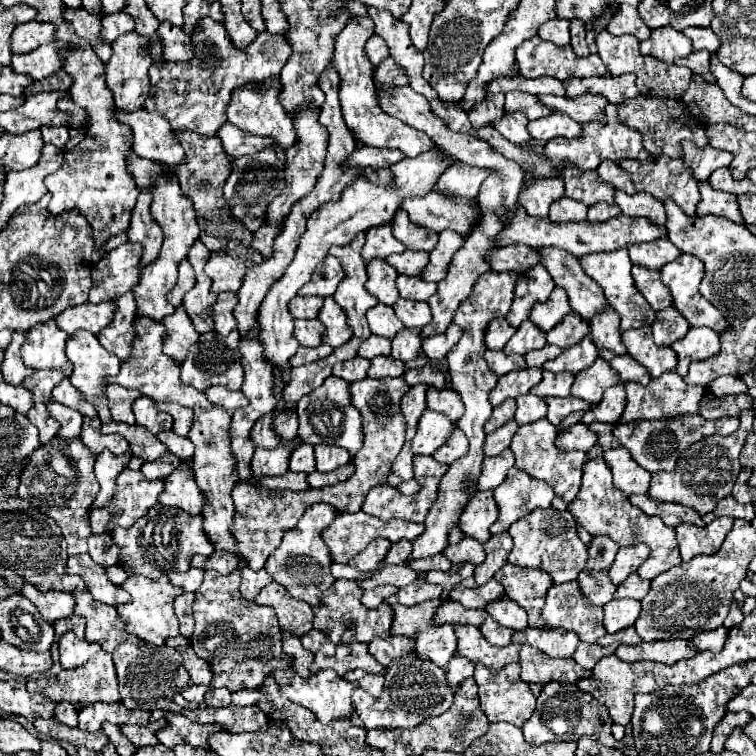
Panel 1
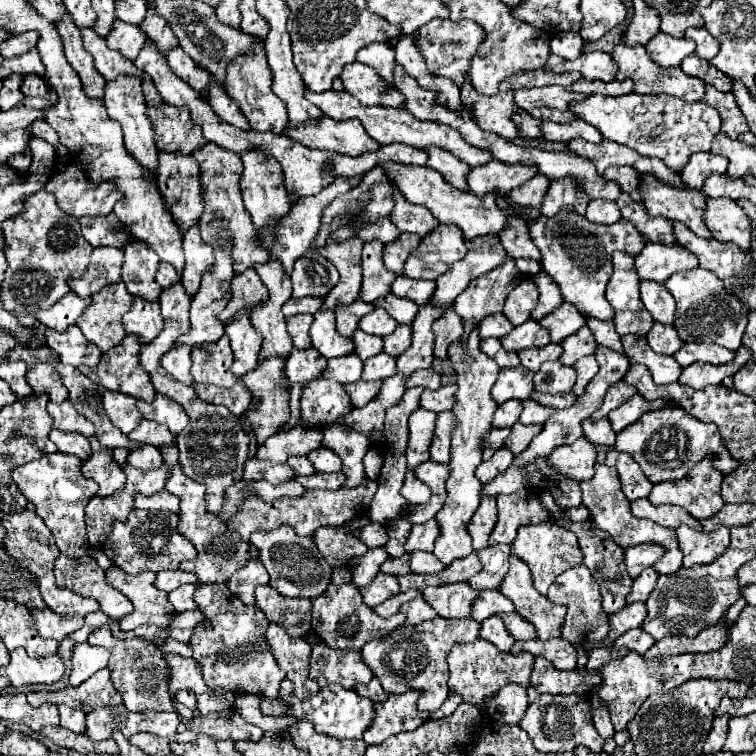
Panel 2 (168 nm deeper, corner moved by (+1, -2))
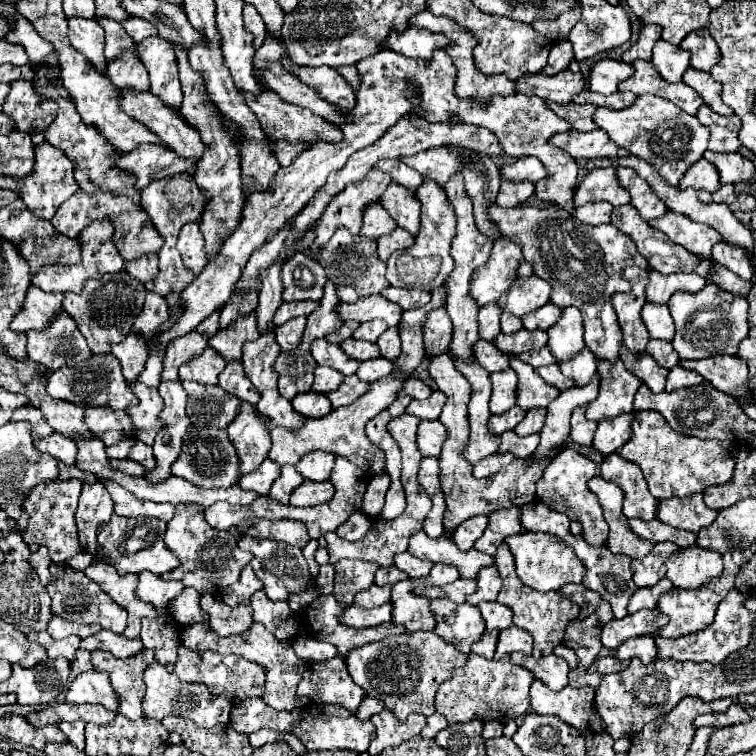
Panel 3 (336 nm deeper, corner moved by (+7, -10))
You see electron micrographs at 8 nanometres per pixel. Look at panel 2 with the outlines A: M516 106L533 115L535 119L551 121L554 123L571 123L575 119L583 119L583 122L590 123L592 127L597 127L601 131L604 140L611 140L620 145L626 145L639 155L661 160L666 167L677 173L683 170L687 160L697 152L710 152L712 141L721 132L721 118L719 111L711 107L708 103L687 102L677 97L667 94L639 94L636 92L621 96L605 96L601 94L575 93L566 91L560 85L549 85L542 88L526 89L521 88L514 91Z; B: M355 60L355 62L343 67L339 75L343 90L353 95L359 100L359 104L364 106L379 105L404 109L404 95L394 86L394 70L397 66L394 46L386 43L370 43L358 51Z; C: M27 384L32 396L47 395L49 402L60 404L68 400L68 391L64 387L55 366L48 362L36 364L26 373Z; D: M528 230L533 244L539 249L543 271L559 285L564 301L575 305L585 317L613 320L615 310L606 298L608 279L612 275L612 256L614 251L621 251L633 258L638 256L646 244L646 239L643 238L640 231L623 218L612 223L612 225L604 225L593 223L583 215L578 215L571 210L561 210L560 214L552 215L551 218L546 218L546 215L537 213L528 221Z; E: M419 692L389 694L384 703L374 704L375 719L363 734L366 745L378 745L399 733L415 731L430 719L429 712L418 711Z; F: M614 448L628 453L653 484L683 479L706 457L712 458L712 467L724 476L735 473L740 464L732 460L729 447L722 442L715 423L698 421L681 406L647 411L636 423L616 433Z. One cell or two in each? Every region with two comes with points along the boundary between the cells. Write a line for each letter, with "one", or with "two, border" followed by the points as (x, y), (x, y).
A: two, border (588, 98), (578, 99), (570, 106), (571, 110), (578, 117)
B: two, border (356, 59), (358, 62), (370, 66), (388, 86), (394, 86)
C: one
D: one
E: one
F: one

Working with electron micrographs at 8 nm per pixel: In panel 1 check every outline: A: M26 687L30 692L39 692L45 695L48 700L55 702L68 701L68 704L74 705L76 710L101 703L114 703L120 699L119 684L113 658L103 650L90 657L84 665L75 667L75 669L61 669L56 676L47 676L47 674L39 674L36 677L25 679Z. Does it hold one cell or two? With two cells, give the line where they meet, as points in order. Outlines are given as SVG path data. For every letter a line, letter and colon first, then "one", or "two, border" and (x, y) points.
A: one

